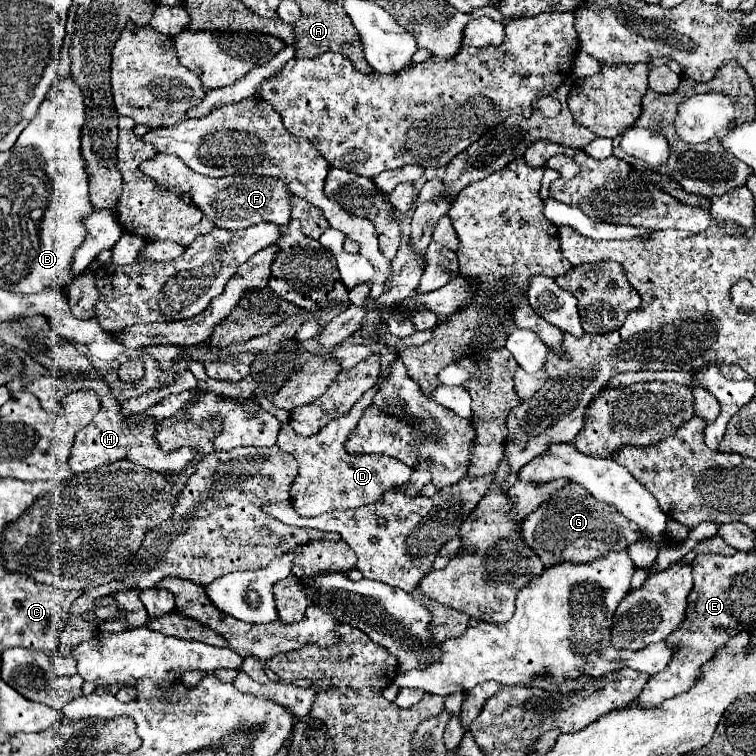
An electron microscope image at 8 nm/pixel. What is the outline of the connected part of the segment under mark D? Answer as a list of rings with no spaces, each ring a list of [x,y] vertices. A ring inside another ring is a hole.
[[[379,384],[367,390],[345,416],[331,420],[327,426],[323,426],[317,434],[309,438],[295,434],[289,422],[281,424],[277,446],[293,454],[293,458],[299,462],[299,472],[291,486],[291,502],[299,516],[317,516],[337,508],[359,508],[365,504],[373,504],[389,488],[401,488],[411,482],[413,468],[403,464],[401,460],[393,456],[381,456],[381,454],[349,456],[349,452],[345,452],[343,448],[345,436],[349,436],[349,432],[357,426],[357,420],[361,418],[363,410],[371,404],[377,388]],[[333,462],[341,462],[341,464],[333,464]]]

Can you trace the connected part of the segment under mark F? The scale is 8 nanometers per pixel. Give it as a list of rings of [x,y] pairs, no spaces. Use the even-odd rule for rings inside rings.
[[[155,154],[153,158],[145,160],[139,170],[153,178],[161,188],[179,192],[183,200],[189,200],[193,206],[201,208],[201,212],[215,222],[217,228],[225,230],[241,230],[249,228],[259,222],[271,222],[271,224],[289,224],[291,220],[291,192],[277,180],[265,178],[265,176],[223,176],[223,178],[211,178],[205,174],[193,172],[181,158],[177,156],[161,156]]]

